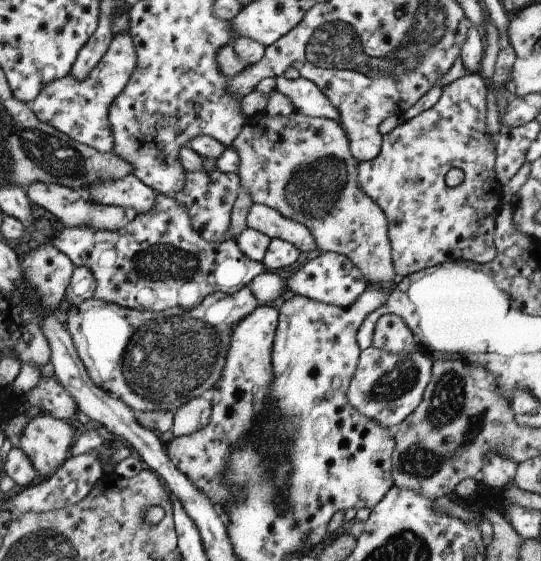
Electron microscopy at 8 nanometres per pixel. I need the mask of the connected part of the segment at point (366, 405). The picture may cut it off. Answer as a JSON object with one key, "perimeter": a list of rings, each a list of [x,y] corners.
{"perimeter":[[[372,345],[363,349],[359,352],[355,371],[345,393],[349,407],[359,415],[377,421],[385,429],[393,430],[421,403],[424,389],[431,379],[432,360],[419,345],[406,356],[387,353]]]}

